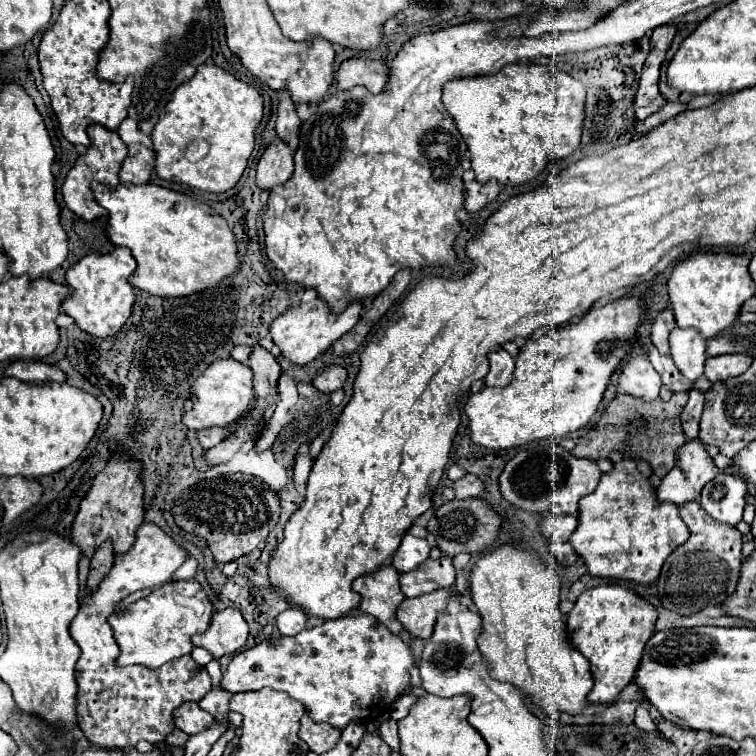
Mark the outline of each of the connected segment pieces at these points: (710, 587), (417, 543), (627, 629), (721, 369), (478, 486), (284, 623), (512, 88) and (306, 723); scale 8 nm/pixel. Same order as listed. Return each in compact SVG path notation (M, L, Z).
M699 501L685 503L679 513L691 529L691 537L667 557L659 575L657 591L665 609L679 615L693 615L707 605L721 605L723 599L735 591L743 559L743 541L733 525L711 519Z
M407 533L393 555L393 567L399 573L407 573L407 571L419 567L419 563L423 563L425 559L429 559L429 549L431 547L429 547L427 539L417 539Z
M597 585L579 595L575 607L567 613L567 629L575 649L591 663L591 675L595 681L595 687L589 693L591 703L613 701L623 687L633 681L641 651L653 635L655 621L655 607L625 585Z
M735 353L735 355L717 355L717 357L709 357L705 361L705 375L711 383L715 381L723 381L729 377L737 377L741 373L745 373L753 363L751 355L745 353Z
M465 475L457 481L451 483L453 491L455 491L455 499L467 499L467 497L479 497L483 491L483 483L479 477L475 475Z
M287 609L277 617L277 627L281 635L297 635L309 625L309 615L305 615L301 609Z
M511 63L493 75L475 75L445 83L443 105L455 119L467 143L475 179L479 183L497 179L503 185L521 185L537 177L549 161L563 159L579 147L579 135L585 119L585 87L581 81L551 65Z
M307 713L301 719L299 739L303 739L311 747L311 751L315 751L319 755L329 751L337 743L339 735L341 735L339 729L331 727L329 723L315 723L315 721L311 721L311 717Z

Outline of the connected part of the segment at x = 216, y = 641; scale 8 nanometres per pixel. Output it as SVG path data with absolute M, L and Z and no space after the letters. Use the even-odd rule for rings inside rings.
M227 607L223 611L215 611L211 617L211 625L205 633L193 637L195 647L207 649L215 659L223 655L233 655L247 641L249 625L239 613L237 607Z

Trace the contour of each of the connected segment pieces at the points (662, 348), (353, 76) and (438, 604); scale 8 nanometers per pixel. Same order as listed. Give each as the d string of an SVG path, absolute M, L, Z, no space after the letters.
M663 309L659 311L659 315L655 317L655 321L651 323L651 341L653 345L659 349L659 353L667 355L669 353L669 331L675 327L675 319L673 319L673 313L671 309Z
M347 59L339 65L335 73L337 89L345 91L355 85L367 87L371 93L383 91L383 85L387 83L387 65L379 59Z
M437 589L415 599L403 599L403 603L397 609L397 619L403 625L403 629L409 631L413 637L429 639L437 615L443 613L443 607L447 607L447 599L449 595L445 589Z

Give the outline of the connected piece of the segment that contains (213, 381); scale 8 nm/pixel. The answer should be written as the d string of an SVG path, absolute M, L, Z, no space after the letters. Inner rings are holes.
M215 359L191 385L191 401L193 409L183 415L183 423L187 429L197 431L205 427L227 427L233 423L243 411L253 403L253 373L247 365L235 359Z

